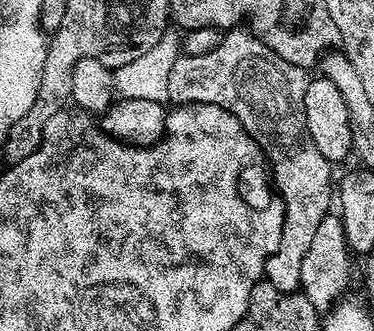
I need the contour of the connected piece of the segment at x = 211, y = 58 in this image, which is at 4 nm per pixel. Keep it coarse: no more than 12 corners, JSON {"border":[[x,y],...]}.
{"border":[[247,29],[169,69],[175,105],[233,113],[283,199],[274,262],[332,210],[308,72]]}

